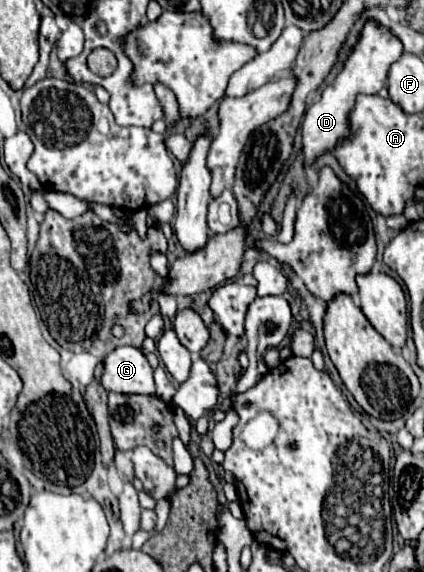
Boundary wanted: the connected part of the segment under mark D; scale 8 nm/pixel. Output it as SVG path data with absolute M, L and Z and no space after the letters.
M369 18L365 26L359 32L357 44L349 52L343 70L337 74L337 78L323 90L321 100L307 108L305 120L303 120L303 154L307 162L313 162L317 156L321 156L327 150L333 150L335 144L349 134L347 116L355 104L357 94L379 94L387 80L389 66L399 60L403 54L401 40L391 32L391 28L383 26L375 18Z

